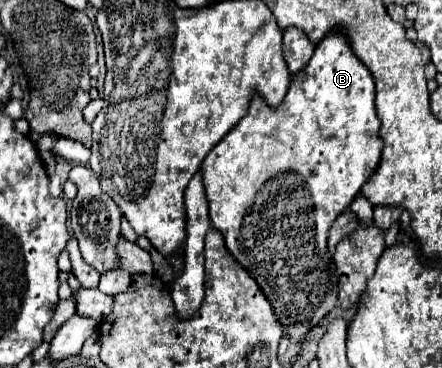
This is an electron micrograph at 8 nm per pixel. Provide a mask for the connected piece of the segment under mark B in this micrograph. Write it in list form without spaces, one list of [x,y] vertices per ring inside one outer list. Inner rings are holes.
[[[332,34],[322,40],[322,46],[316,46],[312,62],[292,80],[282,106],[272,110],[262,98],[254,98],[248,116],[202,162],[200,170],[212,226],[224,236],[234,260],[252,274],[270,300],[286,338],[294,342],[304,342],[310,328],[316,328],[338,304],[338,276],[328,252],[328,230],[378,168],[382,154],[382,140],[376,134],[378,126],[370,70],[354,58],[346,38]],[[284,174],[294,174],[294,182],[270,182]]]

